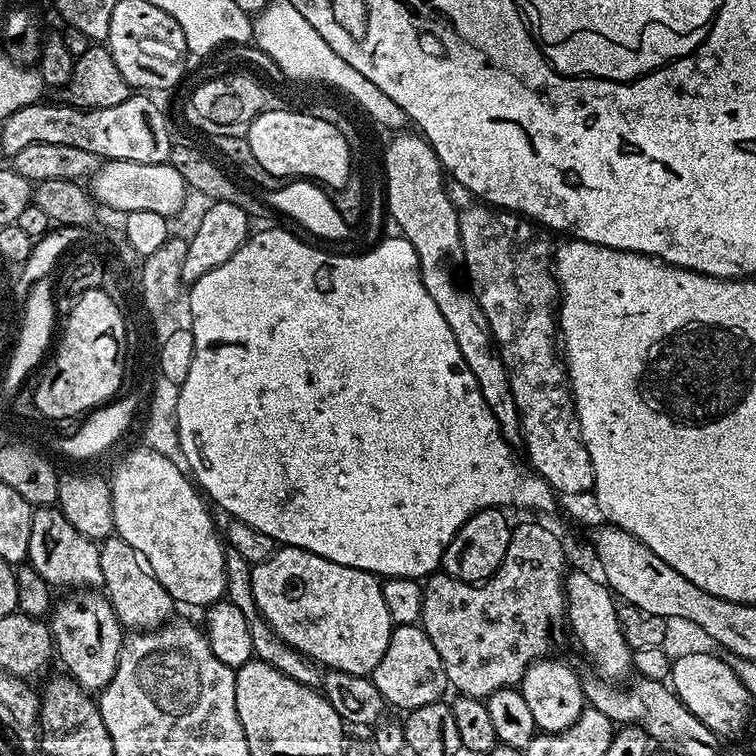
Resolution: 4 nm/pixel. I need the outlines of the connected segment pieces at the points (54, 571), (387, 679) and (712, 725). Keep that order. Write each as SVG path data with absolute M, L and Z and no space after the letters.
M40 506L33 511L27 563L56 590L96 590L104 582L100 544L78 534L56 506Z
M398 624L390 634L390 646L386 646L386 654L382 654L382 662L374 666L370 673L374 686L382 694L385 705L403 710L411 710L418 706L435 704L441 699L450 685L446 678L446 670L442 666L442 658L438 658L438 650L434 650L434 642L430 642L419 624Z
M712 652L688 654L688 656L673 659L670 672L671 668L672 680L670 679L670 686L673 692L679 697L687 709L694 714L699 723L706 725L718 738L724 740L726 740L726 738L736 738L745 730L750 718L750 703L752 703L752 697L746 689L745 684L739 680L739 676L737 676L733 665L729 661L727 663L724 662Z

